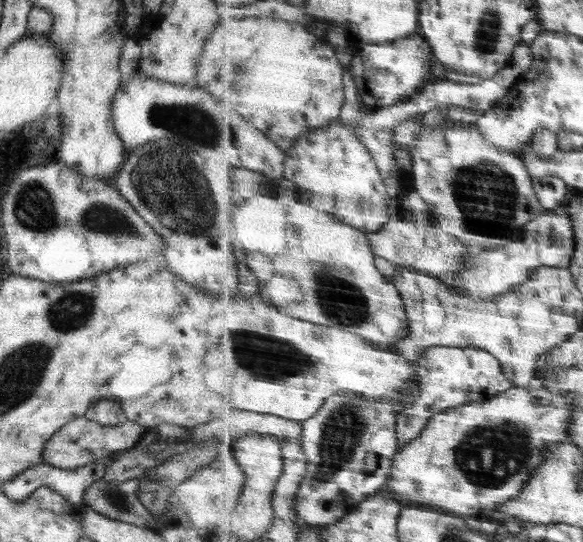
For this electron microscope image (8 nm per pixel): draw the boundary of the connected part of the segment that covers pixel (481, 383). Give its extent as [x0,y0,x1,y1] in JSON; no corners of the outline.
[398,346,515,447]

